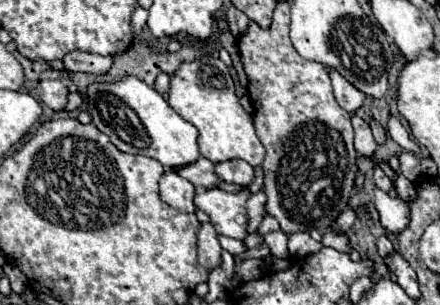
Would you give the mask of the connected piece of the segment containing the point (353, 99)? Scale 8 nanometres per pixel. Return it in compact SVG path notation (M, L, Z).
M330 69L330 79L332 79L332 87L334 87L334 95L336 95L336 101L342 109L354 113L358 107L362 107L364 103L364 95L348 81L344 79L342 75L338 75L338 71Z

